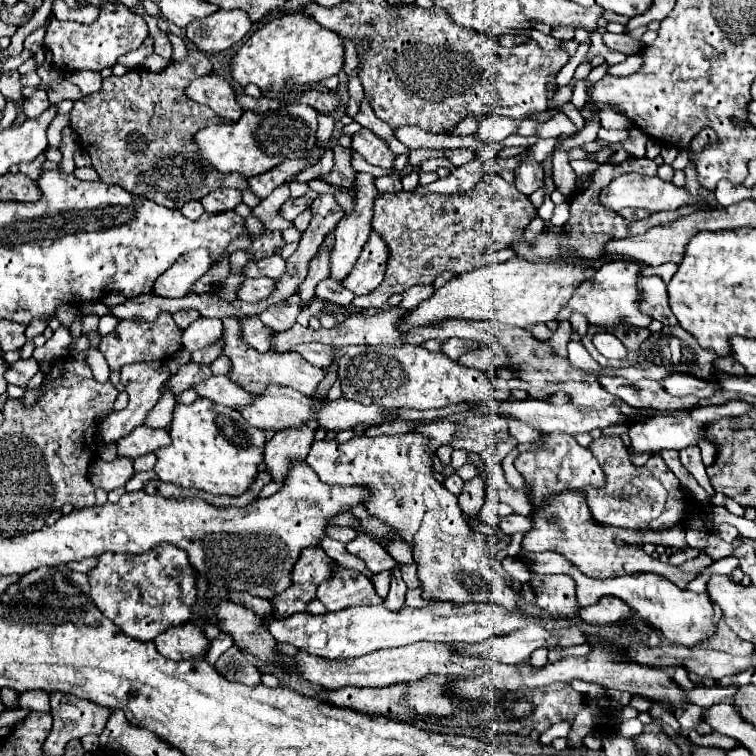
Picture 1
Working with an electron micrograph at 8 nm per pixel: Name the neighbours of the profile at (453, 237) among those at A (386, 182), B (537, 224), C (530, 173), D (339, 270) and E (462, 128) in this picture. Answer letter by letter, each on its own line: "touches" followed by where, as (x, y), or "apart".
A: touches (390, 192)
B: touches (528, 224)
C: touches (520, 191)
D: touches (373, 212)
E: apart

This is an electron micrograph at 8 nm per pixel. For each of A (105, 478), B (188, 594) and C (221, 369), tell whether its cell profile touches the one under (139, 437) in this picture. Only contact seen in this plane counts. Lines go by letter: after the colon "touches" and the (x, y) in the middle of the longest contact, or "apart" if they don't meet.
A: touches (125, 457)
B: apart
C: apart

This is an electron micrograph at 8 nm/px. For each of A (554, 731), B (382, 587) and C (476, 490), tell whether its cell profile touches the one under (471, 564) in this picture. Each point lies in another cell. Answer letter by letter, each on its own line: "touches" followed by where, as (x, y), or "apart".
A: apart
B: apart
C: touches (461, 509)

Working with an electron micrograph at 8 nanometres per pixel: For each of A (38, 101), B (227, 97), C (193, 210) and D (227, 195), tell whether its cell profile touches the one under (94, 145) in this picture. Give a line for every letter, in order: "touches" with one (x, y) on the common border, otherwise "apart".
A: apart
B: touches (201, 103)
C: touches (189, 201)
D: touches (220, 188)

